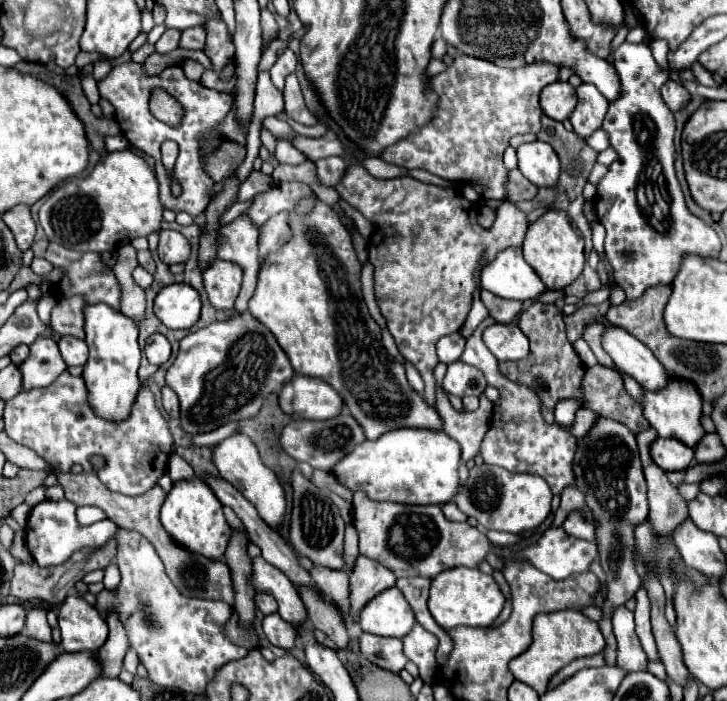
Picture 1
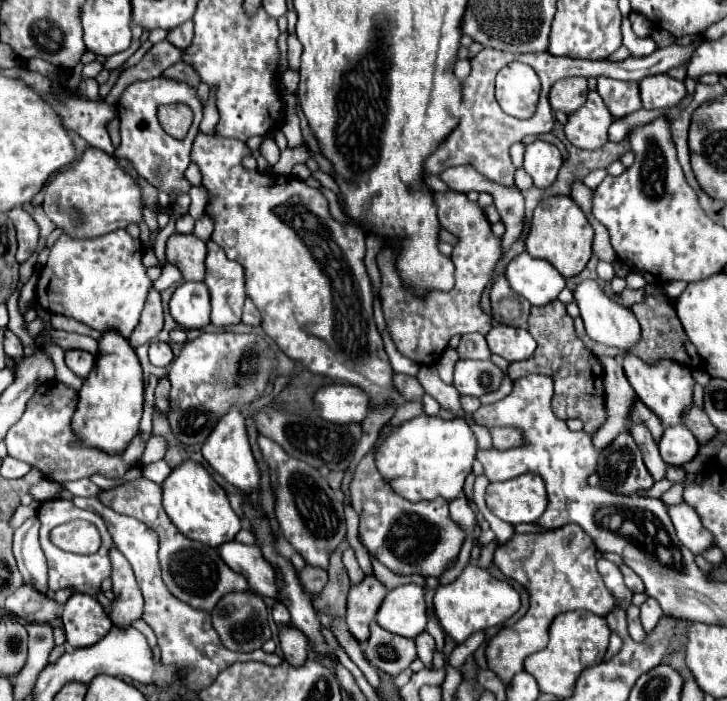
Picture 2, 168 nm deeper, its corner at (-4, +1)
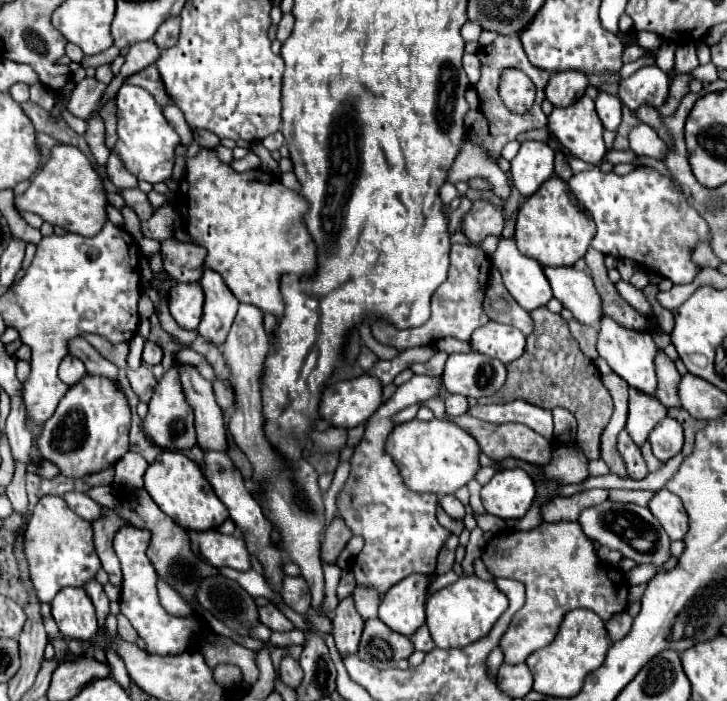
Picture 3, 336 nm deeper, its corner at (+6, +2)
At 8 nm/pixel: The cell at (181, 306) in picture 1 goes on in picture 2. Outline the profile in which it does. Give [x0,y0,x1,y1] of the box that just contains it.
[170,283,210,329]

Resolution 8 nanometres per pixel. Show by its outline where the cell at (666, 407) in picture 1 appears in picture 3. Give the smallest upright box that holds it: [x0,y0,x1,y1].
[598,316,658,396]

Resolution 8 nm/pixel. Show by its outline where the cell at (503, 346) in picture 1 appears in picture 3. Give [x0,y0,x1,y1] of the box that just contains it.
[470,322,526,364]

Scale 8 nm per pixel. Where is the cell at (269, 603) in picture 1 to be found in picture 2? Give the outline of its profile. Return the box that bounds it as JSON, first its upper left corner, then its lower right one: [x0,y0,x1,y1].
[272,601,290,625]

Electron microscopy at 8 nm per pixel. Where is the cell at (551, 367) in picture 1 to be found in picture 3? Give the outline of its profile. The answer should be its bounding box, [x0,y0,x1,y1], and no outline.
[478,306,612,460]

